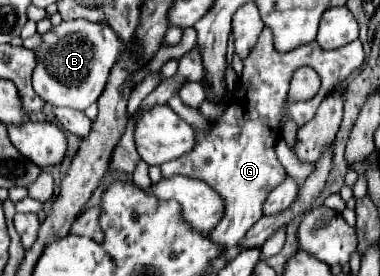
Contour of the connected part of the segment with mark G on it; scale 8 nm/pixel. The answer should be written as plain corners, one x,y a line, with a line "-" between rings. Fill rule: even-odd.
264,26
256,46
244,58
244,70
226,112
214,120
208,130
196,130
196,144
186,156
160,166
162,178
170,178
174,174
198,178
222,194
226,200
226,214
222,224
218,224
218,228
208,236
214,236
214,240
218,240
218,244
226,244
226,248
234,248
246,230
260,220
262,204
268,192
286,180
286,170
278,162
274,150
276,142
280,140
284,122
292,120
298,128
310,122
324,96
342,84
358,66
362,66
362,62
364,50
360,40
354,40
336,50
322,50
314,40
282,54
274,48
272,30
-
300,66
314,68
322,80
322,86
318,94
308,102
288,102
290,78

